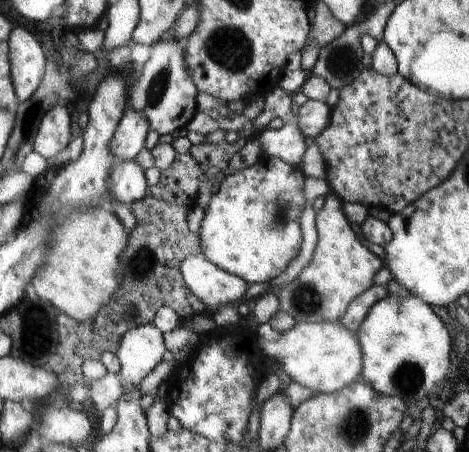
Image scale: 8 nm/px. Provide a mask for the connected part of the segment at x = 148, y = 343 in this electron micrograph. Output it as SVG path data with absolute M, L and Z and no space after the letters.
M152 322L133 327L123 335L120 347L116 352L117 358L120 360L118 375L124 392L123 396L129 395L133 389L138 388L143 378L163 360L165 350L163 333Z

